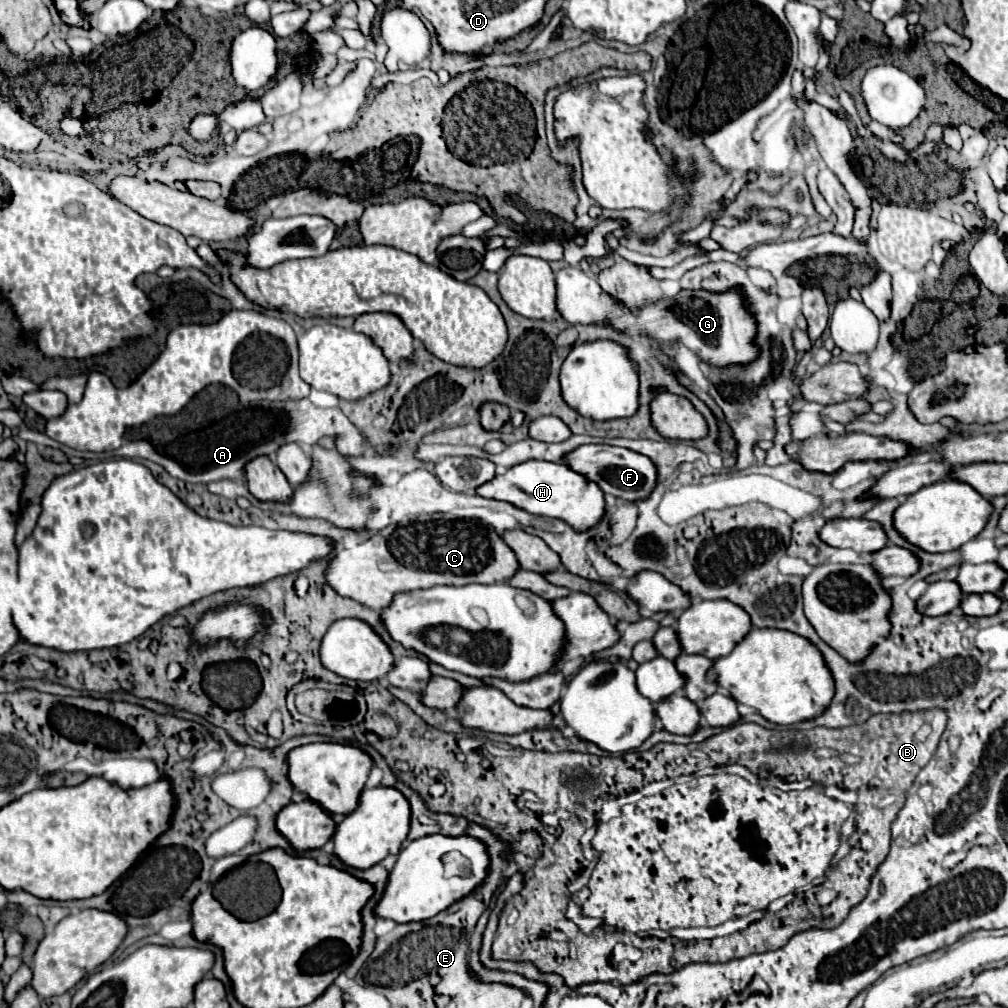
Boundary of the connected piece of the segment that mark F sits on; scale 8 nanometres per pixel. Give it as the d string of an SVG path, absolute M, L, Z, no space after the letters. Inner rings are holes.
M606 444L578 446L564 456L564 462L574 472L596 482L602 492L612 494L616 498L640 500L640 498L646 498L652 492L652 488L656 486L656 468L650 462L650 458L630 452L628 448L616 448L616 446L606 446Z

